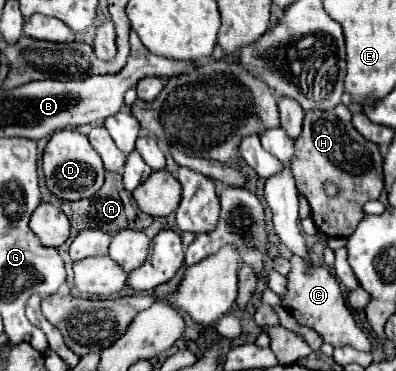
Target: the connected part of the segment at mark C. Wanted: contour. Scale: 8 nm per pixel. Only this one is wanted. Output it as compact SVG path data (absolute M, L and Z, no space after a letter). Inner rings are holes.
M291 256L289 259L291 269L287 274L287 292L281 296L281 304L285 310L291 312L291 316L303 324L317 330L325 342L337 346L353 346L355 350L369 352L371 344L367 340L367 334L357 326L351 310L345 304L345 298L341 294L341 288L337 280L329 274L327 268L313 266L311 272L307 272L305 262L299 256Z

